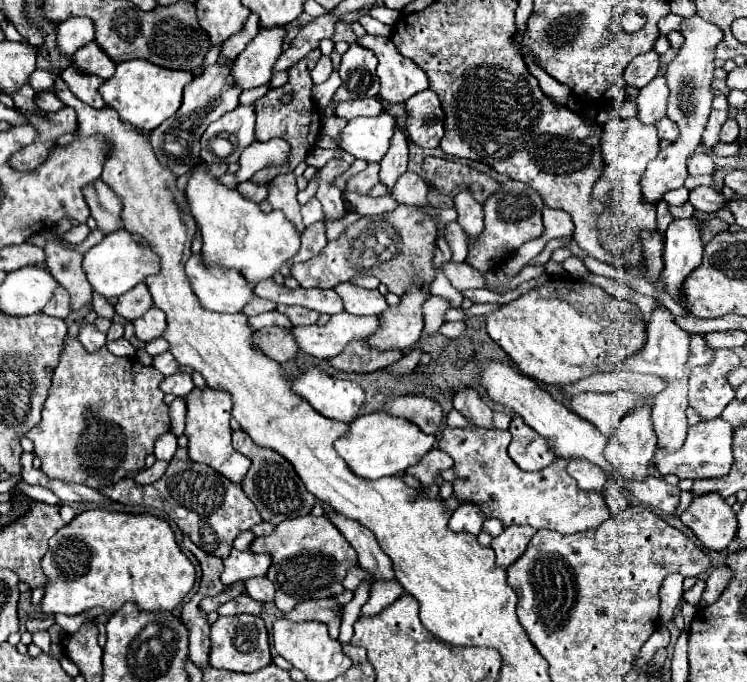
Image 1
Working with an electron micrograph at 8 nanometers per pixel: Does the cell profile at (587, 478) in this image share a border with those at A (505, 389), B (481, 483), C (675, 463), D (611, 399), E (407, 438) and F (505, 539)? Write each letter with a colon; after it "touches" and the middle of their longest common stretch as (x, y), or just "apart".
A: touches (592, 463)
B: touches (576, 482)
C: apart
D: apart
E: apart
F: apart

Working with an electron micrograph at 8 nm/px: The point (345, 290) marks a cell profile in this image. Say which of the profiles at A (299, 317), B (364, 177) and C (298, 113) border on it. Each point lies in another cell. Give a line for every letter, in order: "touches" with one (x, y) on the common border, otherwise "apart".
A: apart
B: apart
C: apart

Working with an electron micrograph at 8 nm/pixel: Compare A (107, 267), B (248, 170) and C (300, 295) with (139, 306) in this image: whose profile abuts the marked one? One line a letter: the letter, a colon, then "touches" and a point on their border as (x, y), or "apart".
A: touches (132, 288)
B: apart
C: apart

